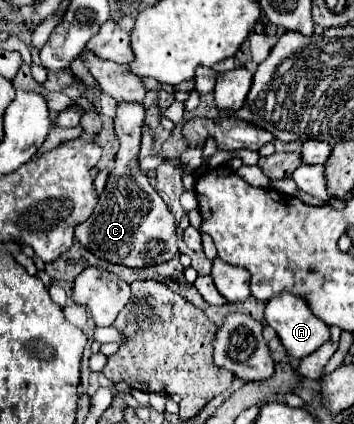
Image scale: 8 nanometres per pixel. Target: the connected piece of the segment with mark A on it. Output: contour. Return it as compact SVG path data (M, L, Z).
M281 292L267 302L265 322L277 332L277 336L281 338L281 344L287 348L287 354L295 360L301 360L301 358L313 354L319 346L323 346L329 340L329 326L325 322L321 322L309 310L309 306L303 298L293 296L291 292Z

